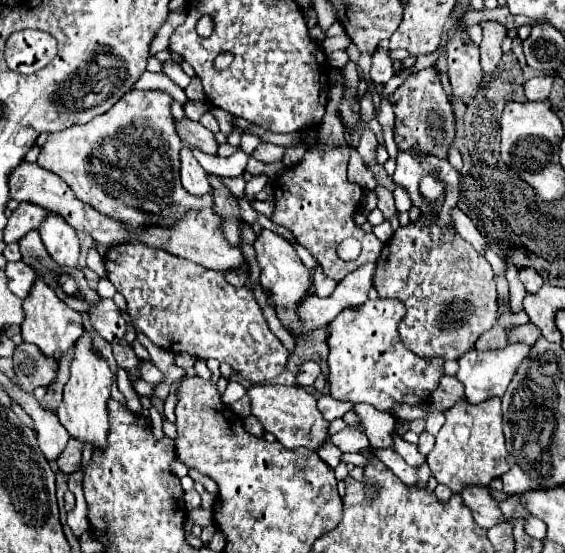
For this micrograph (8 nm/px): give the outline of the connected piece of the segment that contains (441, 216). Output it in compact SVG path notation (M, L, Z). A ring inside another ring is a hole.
M410 150L400 152L398 158L396 158L396 172L392 174L392 180L394 180L394 184L402 186L402 188L410 194L412 206L416 206L416 208L420 210L420 216L430 216L430 218L434 216L434 224L438 224L440 228L454 228L454 224L452 224L452 208L458 206L460 174L450 166L448 160L440 160L440 158L436 158L436 156L422 156L422 158L420 158L418 152L410 152ZM426 174L434 174L436 178L440 178L440 180L444 182L444 198L446 198L446 200L444 200L444 204L442 204L442 210L438 210L438 212L432 210L432 204L430 204L430 202L420 194L420 190L418 190L418 184L420 184L420 180L422 180Z

